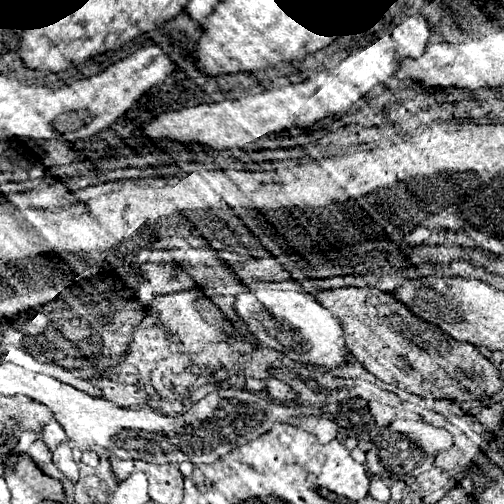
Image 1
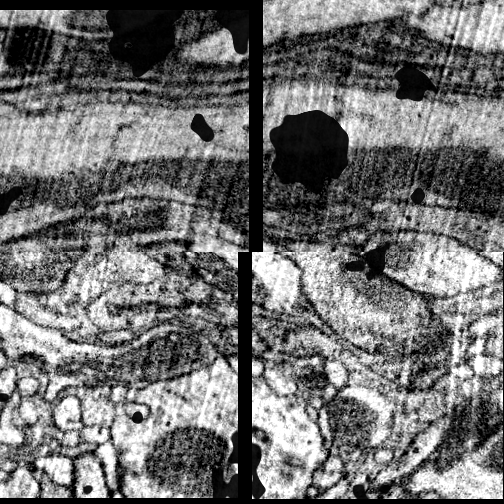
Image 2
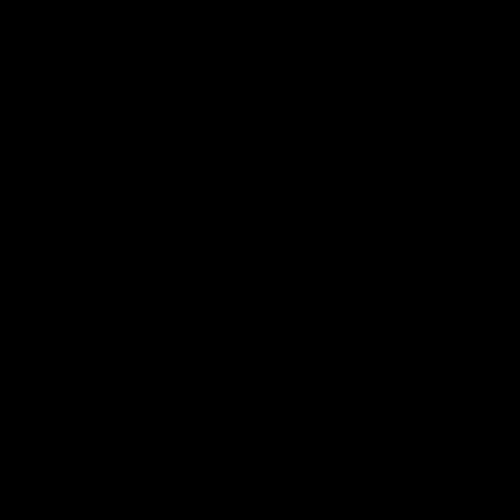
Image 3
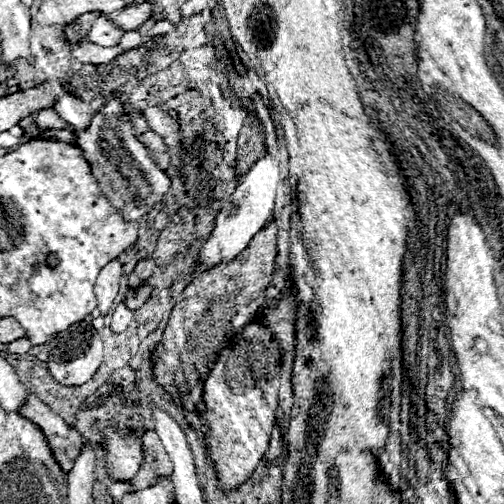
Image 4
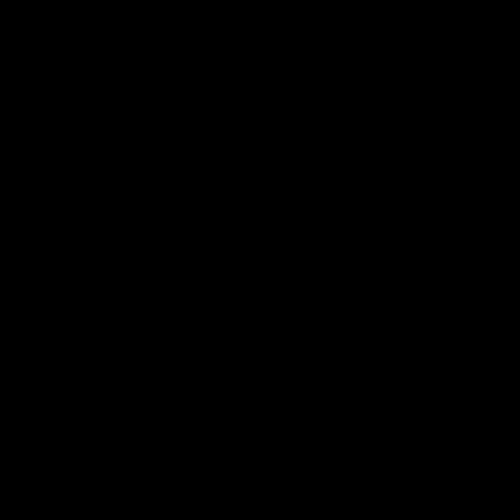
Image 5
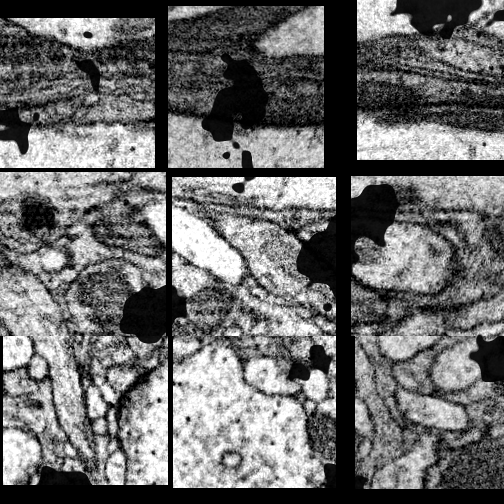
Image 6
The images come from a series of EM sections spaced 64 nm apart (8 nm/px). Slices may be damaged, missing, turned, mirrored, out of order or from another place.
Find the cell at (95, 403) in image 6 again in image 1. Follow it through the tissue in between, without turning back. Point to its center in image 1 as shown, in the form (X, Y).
(134, 493)

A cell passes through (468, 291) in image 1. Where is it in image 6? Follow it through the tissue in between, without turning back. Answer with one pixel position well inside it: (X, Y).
(386, 255)

